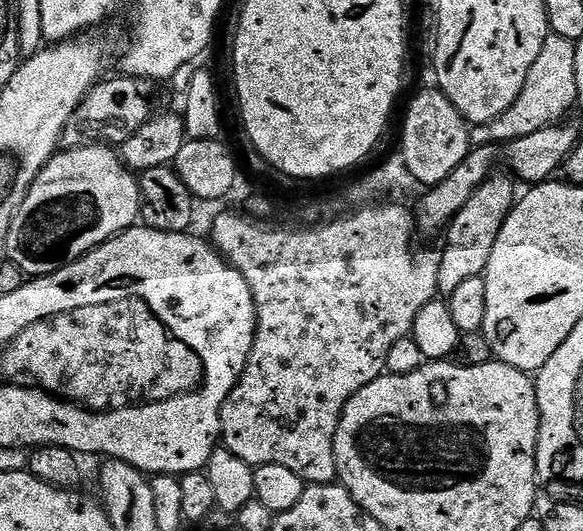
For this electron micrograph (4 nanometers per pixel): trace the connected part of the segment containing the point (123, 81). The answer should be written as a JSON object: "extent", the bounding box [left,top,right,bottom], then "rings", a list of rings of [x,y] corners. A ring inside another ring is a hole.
{"extent":[61,76,162,150],"rings":[[[116,76],[110,81],[98,81],[93,90],[85,96],[83,103],[79,103],[75,115],[67,119],[67,127],[61,136],[62,150],[79,149],[83,145],[94,143],[120,147],[162,108],[161,97],[157,94],[158,86],[154,82],[145,81],[141,77]]]}

